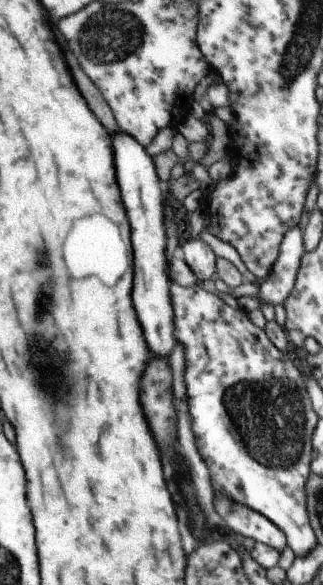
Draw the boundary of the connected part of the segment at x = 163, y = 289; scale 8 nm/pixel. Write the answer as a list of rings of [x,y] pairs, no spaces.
[[[127,133],[113,135],[113,147],[117,147],[117,179],[121,179],[121,195],[125,195],[125,207],[129,207],[129,219],[133,219],[133,247],[137,247],[137,291],[133,291],[133,303],[137,303],[137,315],[145,323],[145,339],[149,339],[149,351],[157,359],[167,359],[171,353],[173,319],[171,315],[171,283],[167,281],[167,225],[163,225],[163,195],[155,175],[155,163],[145,155],[141,143]]]

